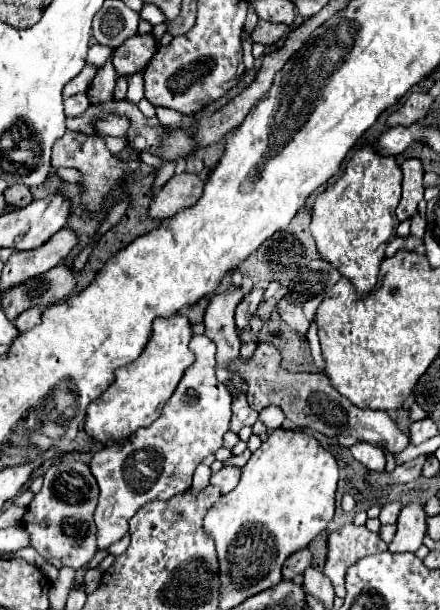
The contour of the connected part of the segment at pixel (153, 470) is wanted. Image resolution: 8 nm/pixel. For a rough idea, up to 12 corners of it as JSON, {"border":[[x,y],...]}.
{"border":[[195,335],[161,417],[89,463],[99,549],[145,503],[191,489],[223,445],[231,395]]}

